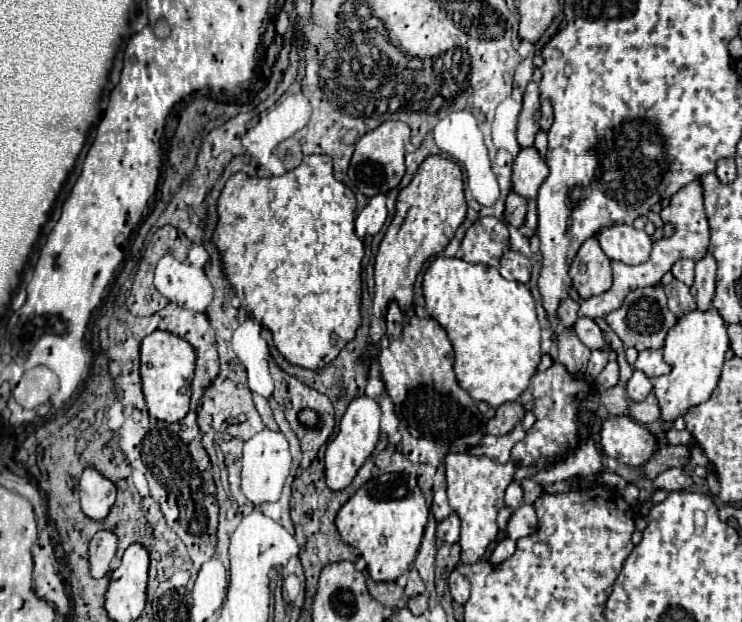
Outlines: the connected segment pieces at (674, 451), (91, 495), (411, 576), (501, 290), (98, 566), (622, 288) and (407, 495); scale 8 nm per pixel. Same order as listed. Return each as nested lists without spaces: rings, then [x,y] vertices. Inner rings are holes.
[[[666,445],[660,447],[658,453],[644,465],[644,475],[650,479],[656,479],[662,471],[670,469],[670,467],[680,467],[686,469],[690,461],[690,447],[688,445]]]
[[[86,467],[80,479],[82,511],[90,519],[102,519],[108,515],[114,499],[116,499],[114,483],[108,477],[104,477],[98,469]]]
[[[414,567],[408,573],[408,583],[406,583],[404,591],[406,591],[408,597],[416,597],[416,595],[426,591],[426,587],[424,587],[424,583],[422,583],[422,579],[420,579],[420,575],[418,575],[418,571]]]
[[[436,257],[424,271],[424,299],[426,313],[438,321],[448,333],[456,361],[454,371],[460,387],[476,401],[486,401],[490,407],[498,407],[508,401],[516,401],[520,393],[530,385],[530,377],[540,363],[540,323],[536,317],[534,299],[524,283],[504,279],[498,269],[486,265],[466,263],[456,257]]]
[[[98,531],[92,541],[90,541],[90,575],[100,579],[110,571],[110,561],[116,555],[116,547],[118,547],[118,537],[114,535],[114,531]]]
[[[688,183],[686,187],[682,187],[682,191],[674,193],[672,199],[670,199],[670,205],[664,207],[660,211],[660,217],[664,223],[674,223],[676,231],[672,237],[662,237],[658,241],[654,241],[652,245],[652,255],[646,263],[642,265],[626,265],[626,263],[612,263],[612,269],[614,269],[614,283],[612,287],[602,293],[602,295],[596,295],[596,297],[588,297],[580,303],[580,309],[578,309],[578,315],[580,317],[604,317],[608,315],[610,311],[618,309],[622,305],[622,299],[638,289],[638,287],[650,287],[654,283],[658,283],[662,279],[662,275],[682,257],[688,257],[688,259],[702,259],[708,251],[708,241],[710,241],[710,231],[708,231],[708,221],[706,221],[706,215],[704,215],[704,195],[702,195],[702,187],[700,183]]]
[[[386,473],[372,477],[356,495],[338,511],[336,527],[342,539],[366,559],[368,573],[374,581],[396,581],[408,571],[422,541],[428,521],[428,505],[414,475]]]

